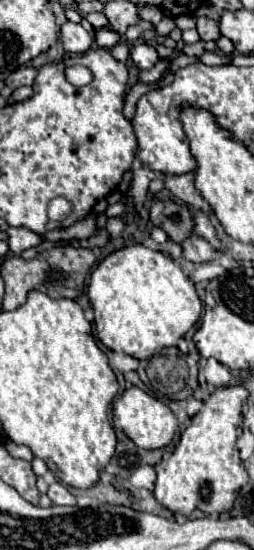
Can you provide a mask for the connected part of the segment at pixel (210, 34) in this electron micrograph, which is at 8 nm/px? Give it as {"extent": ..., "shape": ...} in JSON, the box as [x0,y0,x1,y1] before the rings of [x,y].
{"extent":[197,16,219,42],"shape":[[[205,16],[197,18],[197,32],[199,32],[201,40],[205,40],[205,42],[219,38],[219,26],[217,26],[217,22],[213,22],[211,18],[205,18]]]}

